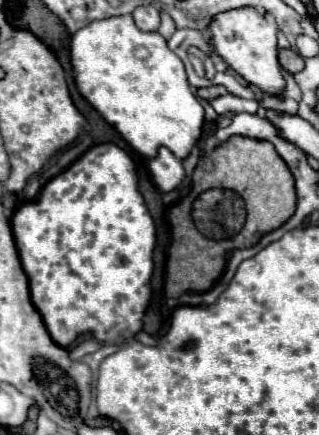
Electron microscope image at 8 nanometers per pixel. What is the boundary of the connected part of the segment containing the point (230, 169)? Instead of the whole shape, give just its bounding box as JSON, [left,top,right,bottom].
[193,135,297,249]

